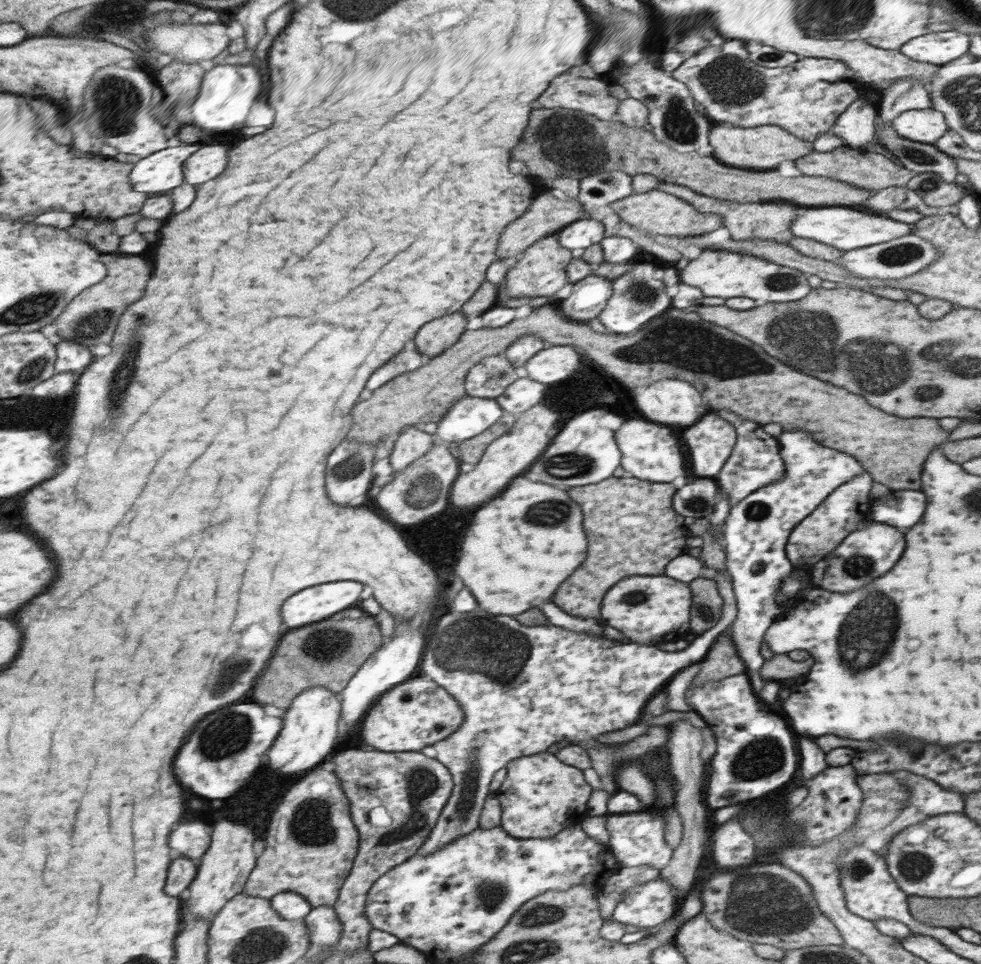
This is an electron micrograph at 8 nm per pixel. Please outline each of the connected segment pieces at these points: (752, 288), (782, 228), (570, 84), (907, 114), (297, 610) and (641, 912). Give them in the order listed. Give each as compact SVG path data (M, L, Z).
M703 249L678 274L678 280L699 288L703 296L722 299L743 297L760 304L801 301L811 290L815 290L815 286L811 286L811 278L807 277L802 271L767 262L765 259L755 258L754 255L717 249Z
M659 182L656 188L665 194L672 194L674 197L682 199L683 202L689 204L698 212L721 215L721 218L723 218L722 226L725 226L729 230L729 234L733 240L757 238L757 240L773 240L773 242L779 242L779 244L788 244L789 240L793 238L791 230L789 230L789 225L791 225L791 219L795 216L797 206L771 204L771 202L769 204L755 204L755 202L753 204L739 204L739 202L703 196L685 186L672 183Z
M559 74L550 82L551 88L547 88L539 97L539 106L542 108L565 108L577 110L591 116L597 120L617 121L618 106L621 101L607 93L608 82L598 78L571 77L569 74Z
M933 108L903 111L891 121L891 126L905 139L930 145L947 130L943 114Z
M351 580L311 586L287 600L287 606L283 606L283 620L289 628L303 628L307 624L321 622L349 606L353 607L359 592L361 584Z
M658 876L649 883L638 885L627 892L623 892L621 900L613 908L611 920L629 926L652 927L669 920L677 911L679 904L676 903L675 894L671 892L667 881L660 880Z

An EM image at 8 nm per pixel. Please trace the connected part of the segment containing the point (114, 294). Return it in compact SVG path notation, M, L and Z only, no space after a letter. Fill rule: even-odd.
M105 254L103 264L107 264L109 268L109 276L103 282L99 282L99 285L81 294L79 298L75 298L71 306L53 324L61 340L81 342L90 348L97 344L111 344L115 340L119 316L127 310L127 306L145 296L147 282L153 272L153 266L149 266L149 262L145 262L141 256ZM77 312L81 312L81 316L77 316Z

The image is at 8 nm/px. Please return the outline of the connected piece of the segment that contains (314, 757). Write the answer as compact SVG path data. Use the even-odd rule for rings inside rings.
M311 686L311 688L299 694L293 701L293 704L291 704L290 710L285 712L283 716L283 730L279 733L277 741L271 748L271 752L269 752L269 766L271 766L271 770L275 770L275 772L279 772L283 776L295 776L295 774L307 772L311 768L317 768L331 754L335 740L342 738L342 716L343 704L341 694L335 694L327 686Z

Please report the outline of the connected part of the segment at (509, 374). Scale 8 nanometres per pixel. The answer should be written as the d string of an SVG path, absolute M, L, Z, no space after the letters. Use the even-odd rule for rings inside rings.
M503 353L483 358L477 365L471 366L467 373L467 396L494 400L520 374Z

